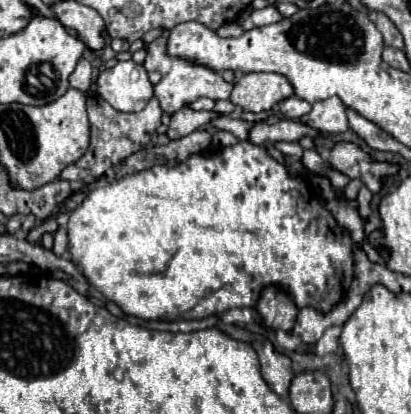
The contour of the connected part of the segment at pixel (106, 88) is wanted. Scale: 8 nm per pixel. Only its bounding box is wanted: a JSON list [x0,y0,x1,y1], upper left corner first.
[86,61,152,111]

